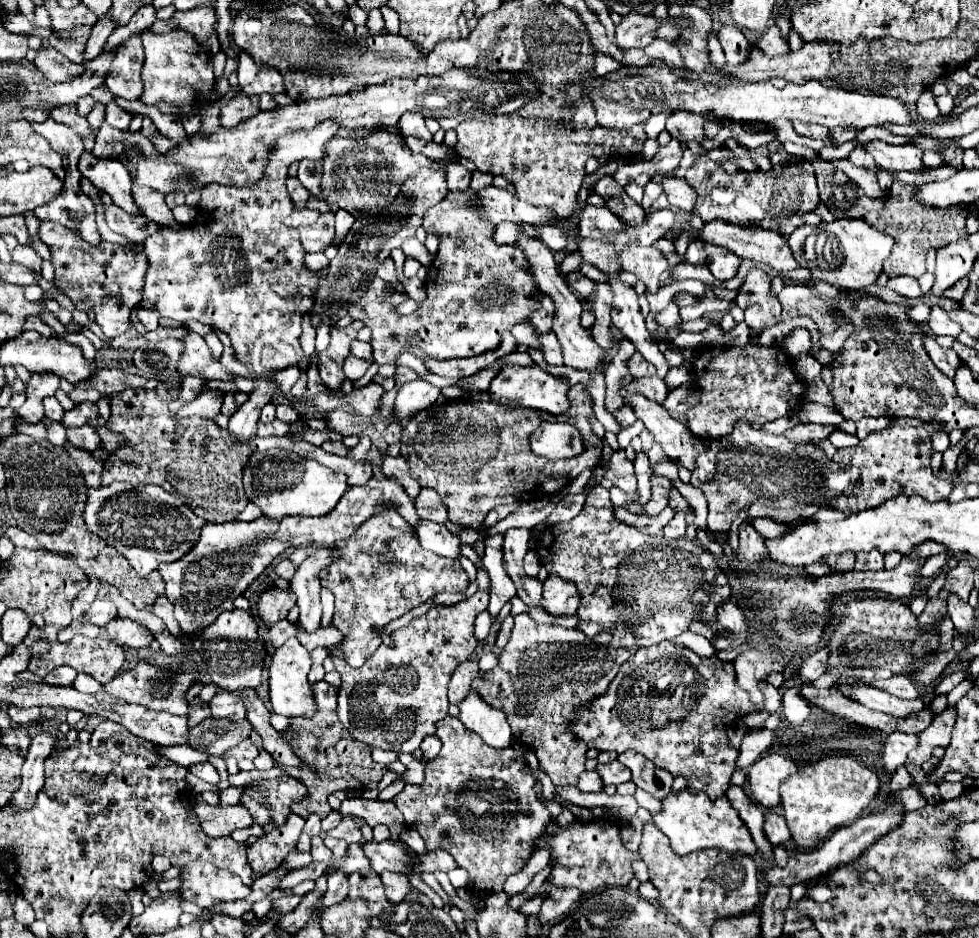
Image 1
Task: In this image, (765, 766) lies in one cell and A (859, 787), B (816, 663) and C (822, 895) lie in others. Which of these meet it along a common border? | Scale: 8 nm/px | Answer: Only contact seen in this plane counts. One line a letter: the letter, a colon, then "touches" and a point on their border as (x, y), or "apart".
A: touches (781, 784)
B: apart
C: apart

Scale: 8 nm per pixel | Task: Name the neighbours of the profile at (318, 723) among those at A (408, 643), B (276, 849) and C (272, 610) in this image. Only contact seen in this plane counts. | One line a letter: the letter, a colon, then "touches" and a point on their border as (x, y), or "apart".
A: touches (345, 726)
B: touches (298, 814)
C: apart

